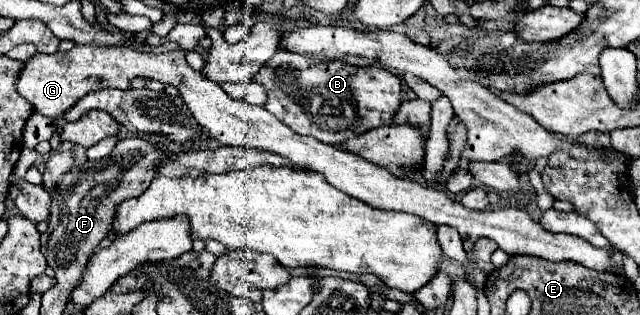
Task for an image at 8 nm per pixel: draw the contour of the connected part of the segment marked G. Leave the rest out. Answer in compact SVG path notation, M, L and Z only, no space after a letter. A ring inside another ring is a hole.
M177 24L168 34L170 42L175 42L181 50L166 52L166 54L148 54L132 48L102 48L102 46L74 46L70 52L54 52L54 54L36 54L30 58L16 82L16 90L24 96L34 110L48 118L58 118L66 110L70 110L82 96L94 90L104 88L120 88L128 90L134 78L150 78L158 80L166 86L176 86L180 96L184 98L188 110L194 114L198 124L210 132L216 140L226 146L250 146L258 150L268 150L288 158L294 164L306 166L326 176L326 180L338 190L374 206L380 210L396 210L420 216L432 224L448 224L454 226L464 242L464 250L468 258L486 274L495 270L491 262L483 262L472 255L476 240L490 238L494 240L506 254L532 254L550 262L572 260L590 270L624 274L622 266L612 260L612 250L594 248L586 240L570 234L546 232L540 222L536 222L528 212L516 208L500 208L500 210L470 210L460 202L452 200L446 192L412 182L408 178L394 176L384 168L376 168L374 164L362 160L360 156L346 154L330 144L318 142L312 136L300 136L292 132L286 124L282 124L274 114L270 114L264 106L252 106L240 100L230 98L218 84L206 80L200 72L188 66L186 51L194 50L200 38L206 36L201 25Z

